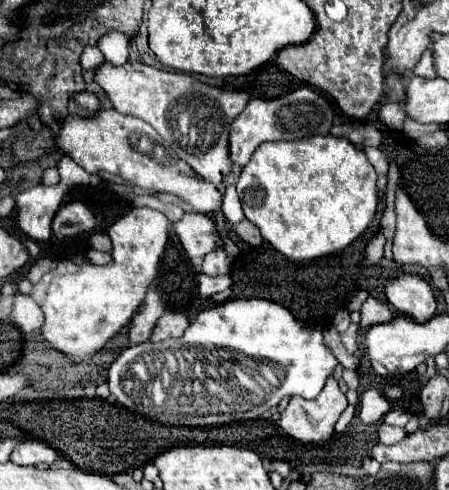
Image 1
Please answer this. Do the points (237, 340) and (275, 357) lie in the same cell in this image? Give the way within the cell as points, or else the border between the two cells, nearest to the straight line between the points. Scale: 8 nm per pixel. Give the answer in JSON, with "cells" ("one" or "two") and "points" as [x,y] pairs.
{"cells":"one","points":[[270,352]]}

